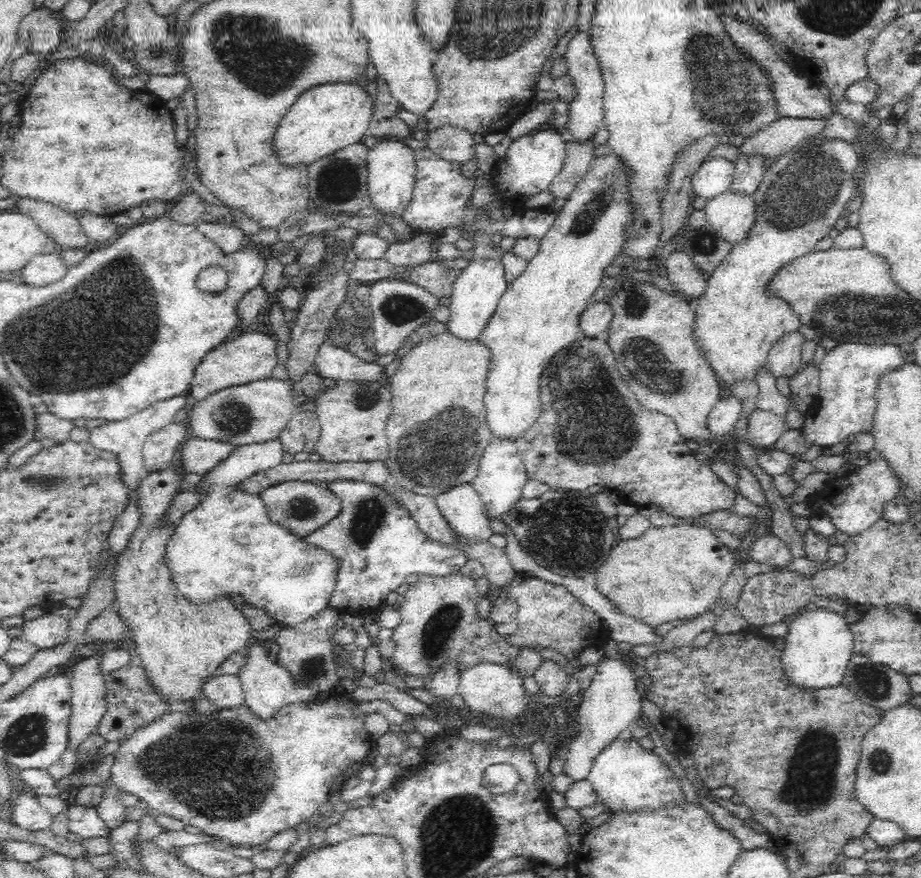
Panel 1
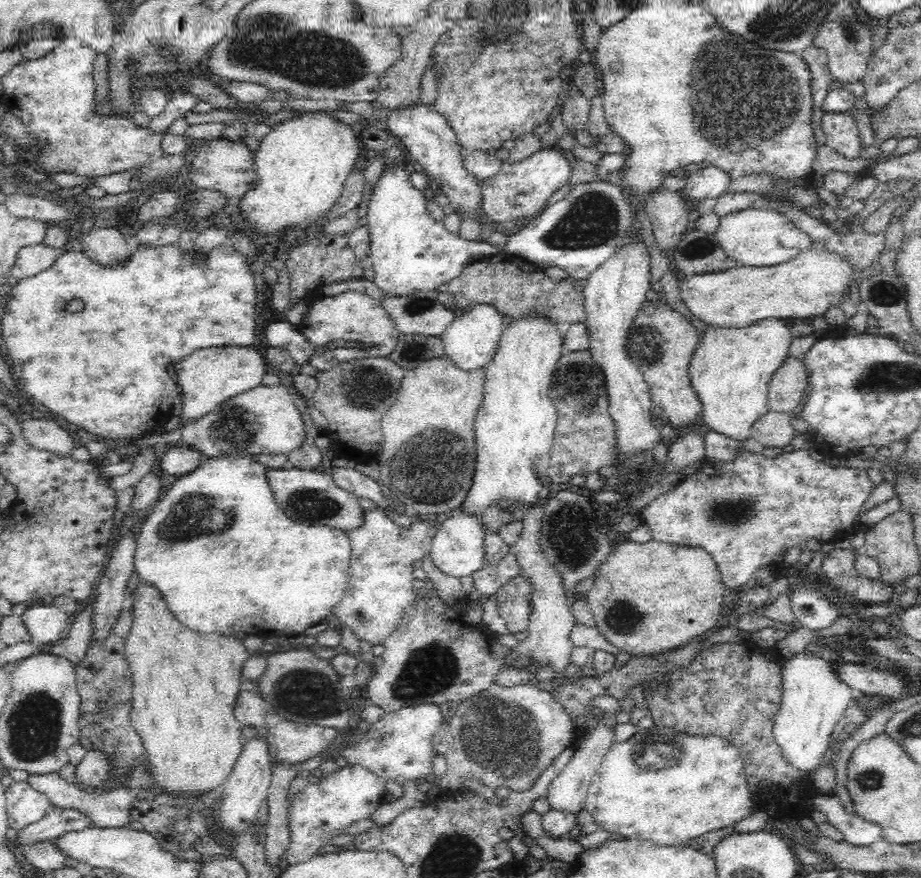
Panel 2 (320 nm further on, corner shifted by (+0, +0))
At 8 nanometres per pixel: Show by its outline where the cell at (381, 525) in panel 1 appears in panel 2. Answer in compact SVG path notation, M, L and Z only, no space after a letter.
M381 507L363 510L362 518L360 526L345 530L351 545L349 578L342 601L334 606L332 618L348 625L358 640L372 643L379 651L384 639L416 602L412 585L414 562L430 556L438 528L428 522L428 518L422 521L422 517L408 528L402 528L392 522Z

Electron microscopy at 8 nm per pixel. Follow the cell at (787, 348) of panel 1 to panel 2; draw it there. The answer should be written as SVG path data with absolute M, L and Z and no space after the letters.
M786 357L768 383L769 410L790 414L802 402L806 388L807 370L803 360Z

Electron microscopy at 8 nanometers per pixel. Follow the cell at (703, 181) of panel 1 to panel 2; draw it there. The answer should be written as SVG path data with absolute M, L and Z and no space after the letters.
M711 164L686 177L683 189L690 199L700 201L706 198L718 199L727 193L730 182L729 174L726 174L725 170Z

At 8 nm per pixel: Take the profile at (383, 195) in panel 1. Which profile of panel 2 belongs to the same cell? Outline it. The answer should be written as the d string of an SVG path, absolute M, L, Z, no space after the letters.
M400 166L379 175L371 191L368 218L369 256L373 262L373 282L390 296L404 296L416 291L434 290L452 280L469 264L470 256L479 258L500 252L485 241L470 242L448 231L430 215L425 195L414 188L408 172Z

